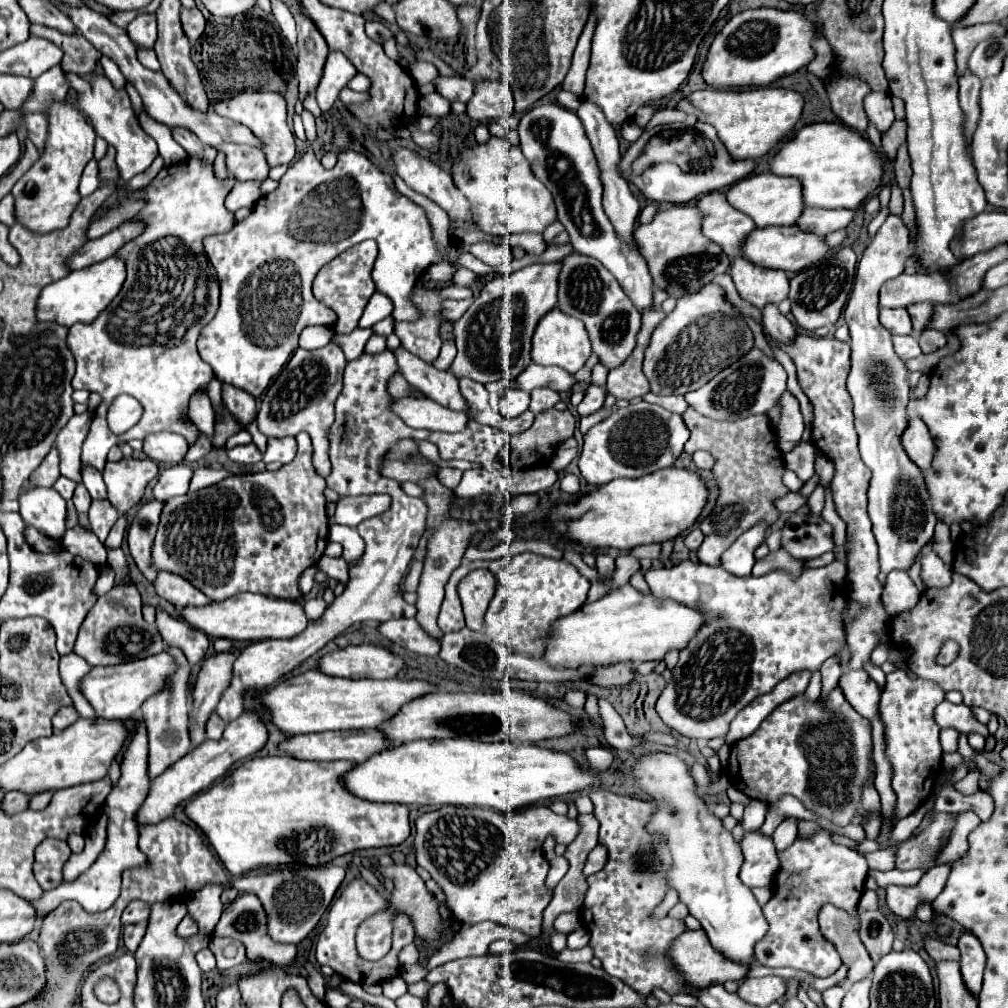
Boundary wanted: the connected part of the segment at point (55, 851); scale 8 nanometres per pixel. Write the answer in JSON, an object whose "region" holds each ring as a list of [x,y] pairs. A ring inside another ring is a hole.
{"region":[[[48,839],[36,847],[34,877],[44,891],[60,885],[62,867],[70,855],[71,850],[68,849],[68,843],[60,839]]]}

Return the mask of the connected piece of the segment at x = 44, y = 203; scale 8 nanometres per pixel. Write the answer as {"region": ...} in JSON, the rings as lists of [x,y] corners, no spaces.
{"region":[[[52,101],[44,115],[48,119],[44,149],[40,151],[38,161],[24,173],[24,177],[18,179],[12,189],[16,201],[16,223],[40,235],[64,229],[64,225],[68,225],[70,215],[82,199],[78,193],[78,181],[86,163],[92,159],[96,139],[92,125],[86,121],[80,109],[68,101]]]}

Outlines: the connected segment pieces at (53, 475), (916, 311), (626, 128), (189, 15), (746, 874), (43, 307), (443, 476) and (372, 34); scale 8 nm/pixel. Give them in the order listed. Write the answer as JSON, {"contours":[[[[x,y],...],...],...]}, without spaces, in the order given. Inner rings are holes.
{"contours":[[[[52,449],[46,459],[40,463],[40,467],[32,473],[30,483],[32,485],[40,485],[40,487],[52,487],[56,483],[56,479],[60,477],[60,469],[58,469],[58,453],[56,449]]],[[[928,303],[910,305],[910,307],[908,307],[908,313],[910,313],[912,321],[914,321],[914,333],[916,333],[916,335],[920,335],[920,333],[928,327],[928,323],[932,321],[934,307],[932,307],[932,305],[928,305]]],[[[634,121],[624,123],[624,125],[622,125],[622,129],[620,129],[620,137],[622,137],[624,141],[628,141],[628,143],[634,143],[642,133],[644,133],[644,129],[642,129],[642,127],[638,127]]],[[[182,9],[182,27],[184,27],[184,33],[188,35],[188,39],[194,43],[202,33],[204,33],[204,27],[206,27],[206,19],[202,15],[200,9]]],[[[746,831],[740,841],[744,853],[744,865],[740,879],[748,887],[766,887],[776,873],[776,847],[770,835],[762,831]]],[[[108,257],[88,269],[72,271],[60,281],[46,285],[36,301],[36,321],[38,323],[58,323],[62,327],[72,327],[76,323],[92,323],[118,295],[122,283],[126,279],[124,263],[116,257]]],[[[440,467],[438,477],[440,477],[442,485],[446,485],[448,489],[454,489],[454,487],[460,483],[462,471],[460,471],[460,469],[454,469],[454,467]]],[[[368,21],[368,23],[366,23],[366,33],[368,33],[368,37],[370,37],[372,41],[378,41],[380,45],[382,45],[386,39],[392,37],[390,29],[388,29],[384,23],[378,23],[378,21]]]]}

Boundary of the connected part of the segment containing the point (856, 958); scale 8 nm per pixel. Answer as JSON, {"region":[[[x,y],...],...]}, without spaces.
{"region":[[[824,905],[824,909],[820,909],[818,921],[824,937],[836,945],[842,961],[850,967],[848,981],[854,983],[868,977],[872,973],[872,959],[856,933],[858,919],[848,917],[848,913],[836,909],[834,905]]]}

